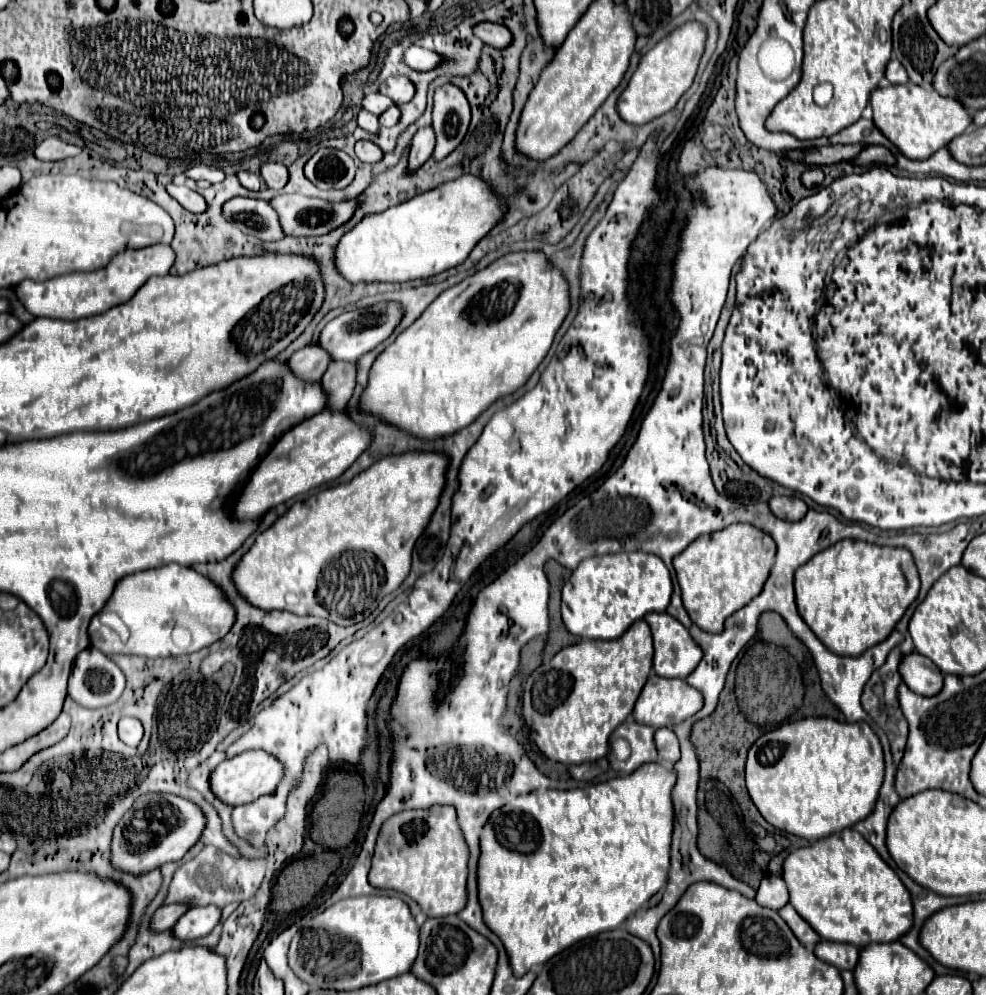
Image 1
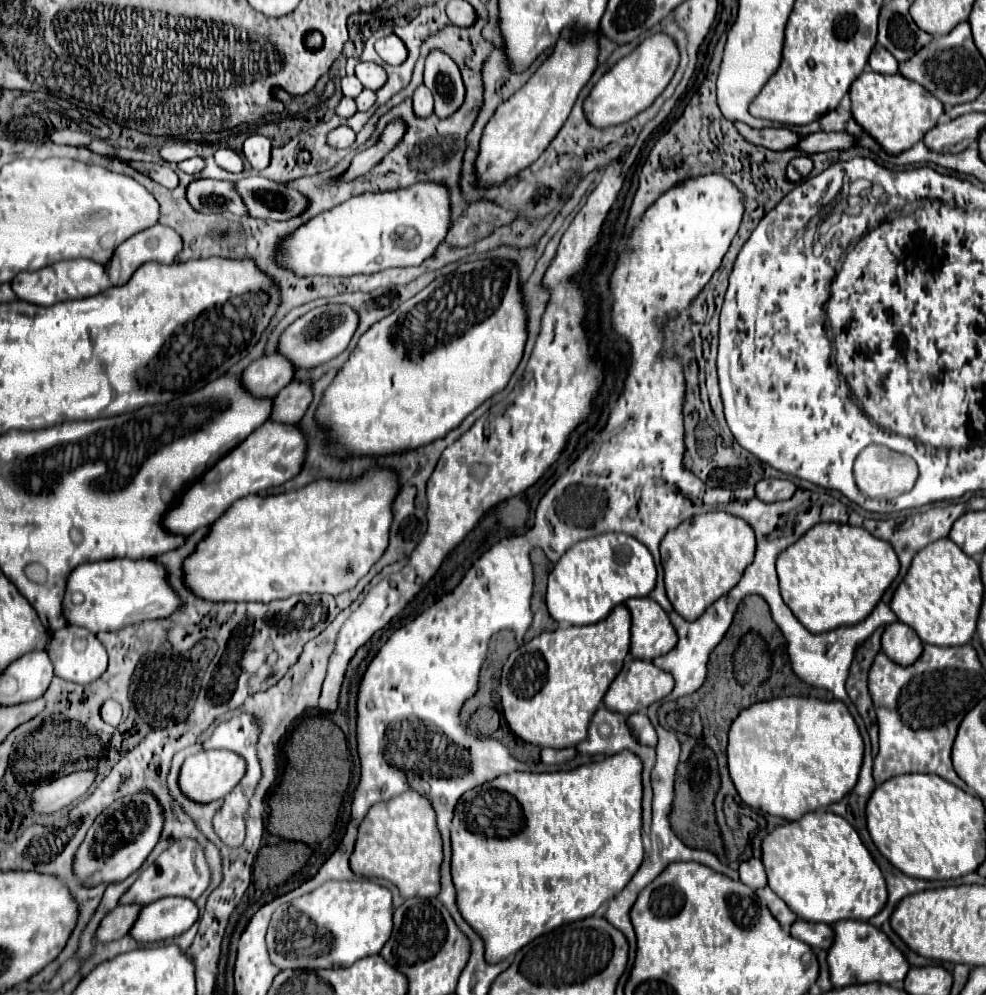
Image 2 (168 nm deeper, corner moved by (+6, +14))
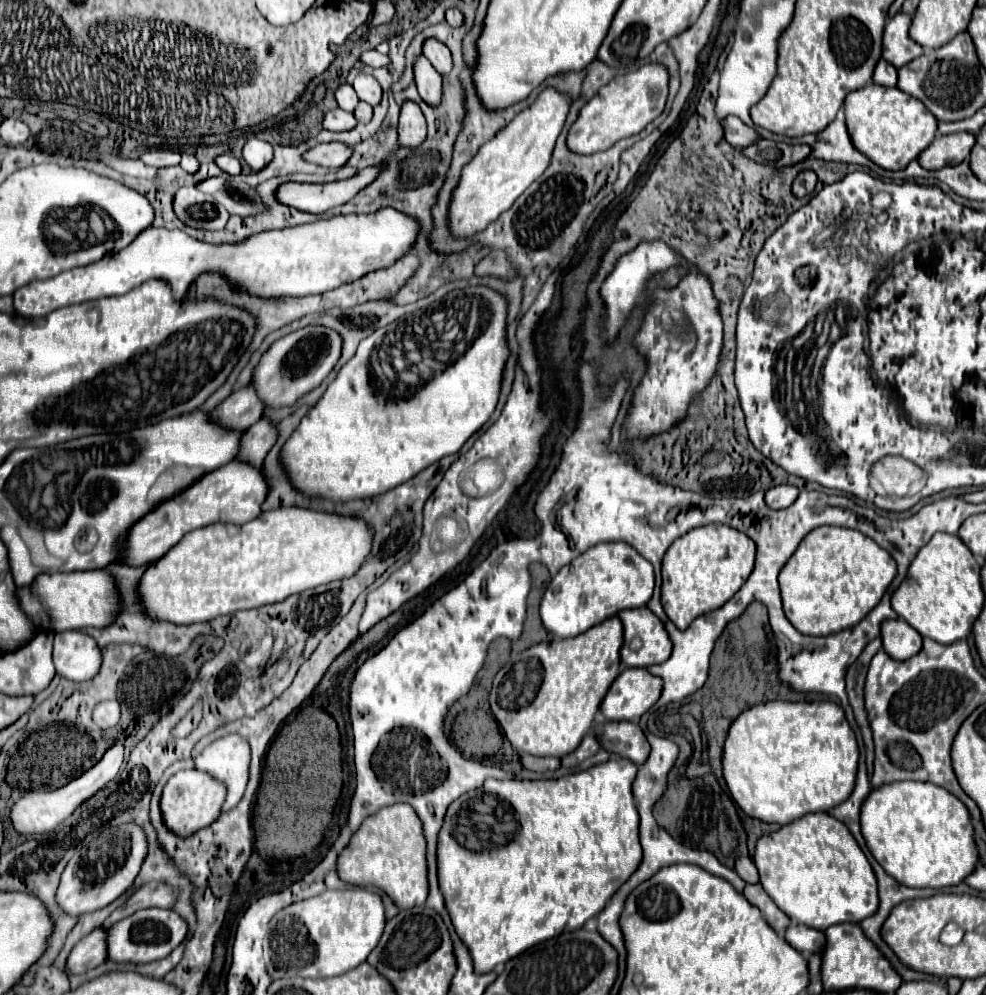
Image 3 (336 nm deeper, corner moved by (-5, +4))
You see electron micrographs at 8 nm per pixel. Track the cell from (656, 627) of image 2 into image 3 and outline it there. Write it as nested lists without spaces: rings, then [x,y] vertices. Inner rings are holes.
[[[648,607],[620,611],[618,617],[624,623],[624,645],[620,651],[624,667],[650,667],[670,657],[670,635]]]

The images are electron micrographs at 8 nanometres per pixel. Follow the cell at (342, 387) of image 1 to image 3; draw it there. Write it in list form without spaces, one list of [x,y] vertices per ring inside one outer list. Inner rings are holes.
[[[268,417],[260,419],[250,429],[246,429],[246,435],[242,437],[242,447],[240,447],[238,459],[248,459],[256,467],[262,465],[264,457],[278,441],[278,435],[280,435],[280,431],[278,431],[276,423],[272,423]]]

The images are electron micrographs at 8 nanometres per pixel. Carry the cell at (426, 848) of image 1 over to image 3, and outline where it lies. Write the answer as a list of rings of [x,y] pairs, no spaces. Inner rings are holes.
[[[396,803],[368,817],[338,857],[338,875],[346,883],[358,887],[372,885],[386,891],[400,909],[424,905],[428,895],[426,837],[422,835],[422,821],[414,807]]]

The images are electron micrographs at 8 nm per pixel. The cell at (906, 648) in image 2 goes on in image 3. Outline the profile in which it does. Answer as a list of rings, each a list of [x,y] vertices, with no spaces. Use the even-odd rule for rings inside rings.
[[[884,621],[882,623],[882,645],[884,651],[896,659],[906,661],[914,655],[918,655],[918,649],[922,649],[922,635],[914,631],[906,621]]]

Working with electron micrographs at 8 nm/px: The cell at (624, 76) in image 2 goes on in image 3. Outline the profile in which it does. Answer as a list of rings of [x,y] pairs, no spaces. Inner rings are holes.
[[[648,63],[628,75],[614,77],[584,105],[576,123],[570,127],[568,133],[570,151],[590,155],[612,147],[620,139],[638,135],[648,123],[652,123],[664,111],[668,83],[670,73],[666,71],[666,67],[662,67],[662,63]]]

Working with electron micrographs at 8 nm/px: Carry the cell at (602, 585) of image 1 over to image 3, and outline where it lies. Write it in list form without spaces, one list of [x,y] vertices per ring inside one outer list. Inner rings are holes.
[[[624,541],[594,545],[562,567],[550,581],[540,603],[542,623],[554,637],[580,635],[582,631],[618,615],[622,609],[644,607],[654,593],[654,585],[654,567],[632,545]]]

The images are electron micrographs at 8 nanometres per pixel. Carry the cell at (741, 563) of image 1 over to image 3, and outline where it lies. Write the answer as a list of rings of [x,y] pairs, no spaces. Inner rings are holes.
[[[710,523],[688,531],[670,545],[662,559],[662,605],[670,621],[686,629],[698,615],[706,615],[740,591],[754,569],[756,543],[748,535],[722,523]]]

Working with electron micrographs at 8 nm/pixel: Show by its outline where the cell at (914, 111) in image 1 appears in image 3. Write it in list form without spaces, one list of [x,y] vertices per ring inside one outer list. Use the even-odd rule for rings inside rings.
[[[868,83],[846,97],[844,109],[854,147],[888,171],[906,169],[908,163],[916,159],[938,133],[938,121],[934,115],[930,115],[930,111],[926,111],[924,103],[912,95],[906,95],[904,91],[898,91],[896,87]]]

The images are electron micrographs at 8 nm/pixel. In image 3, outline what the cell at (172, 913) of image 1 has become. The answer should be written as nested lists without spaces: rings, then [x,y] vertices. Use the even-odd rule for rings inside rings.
[[[98,927],[88,933],[70,953],[68,969],[74,975],[80,975],[88,969],[94,969],[106,963],[106,927]]]

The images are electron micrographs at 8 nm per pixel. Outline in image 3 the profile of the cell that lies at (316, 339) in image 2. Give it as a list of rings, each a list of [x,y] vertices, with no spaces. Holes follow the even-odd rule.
[[[308,325],[302,327],[282,339],[278,339],[264,355],[260,365],[254,371],[252,383],[266,403],[266,407],[286,407],[294,405],[302,395],[316,389],[328,373],[334,369],[342,353],[342,337],[338,331],[322,327],[322,325]]]

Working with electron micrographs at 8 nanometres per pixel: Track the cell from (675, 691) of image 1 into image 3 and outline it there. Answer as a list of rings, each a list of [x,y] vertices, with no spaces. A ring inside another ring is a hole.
[[[622,669],[618,679],[606,693],[600,711],[608,721],[640,721],[640,717],[660,699],[660,693],[662,679],[650,675],[648,669]]]

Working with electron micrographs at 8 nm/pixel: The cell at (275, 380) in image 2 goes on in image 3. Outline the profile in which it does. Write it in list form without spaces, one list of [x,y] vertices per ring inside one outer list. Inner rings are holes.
[[[248,385],[248,387],[242,387],[240,391],[234,391],[210,415],[220,425],[224,425],[224,427],[230,427],[230,429],[248,429],[258,419],[262,419],[264,411],[266,411],[266,405],[262,405],[262,399],[258,397],[254,385]]]

